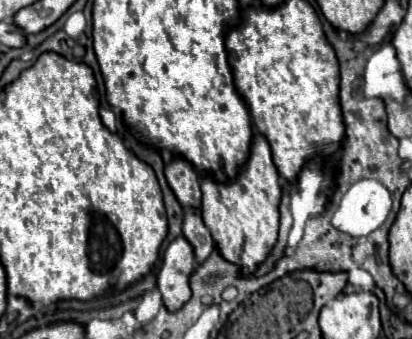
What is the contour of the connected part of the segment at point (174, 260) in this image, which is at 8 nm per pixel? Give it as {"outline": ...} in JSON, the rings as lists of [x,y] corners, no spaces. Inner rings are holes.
{"outline":[[[184,235],[176,237],[164,257],[162,257],[162,269],[158,277],[158,289],[162,293],[164,305],[168,311],[180,309],[190,299],[190,287],[188,277],[194,269],[194,247],[184,239]]]}

